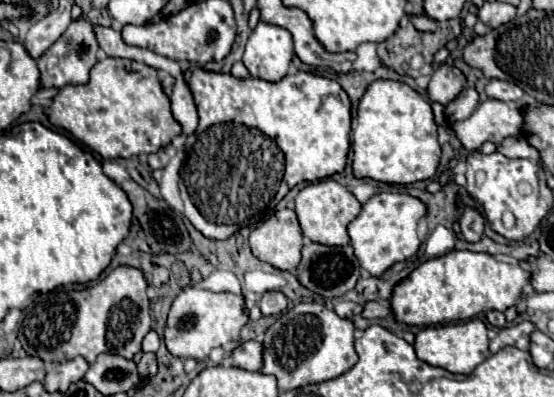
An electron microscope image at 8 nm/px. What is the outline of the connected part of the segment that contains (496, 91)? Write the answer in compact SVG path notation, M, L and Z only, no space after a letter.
M490 80L486 86L486 94L506 104L514 104L524 96L524 92L516 84L508 84L506 80Z

